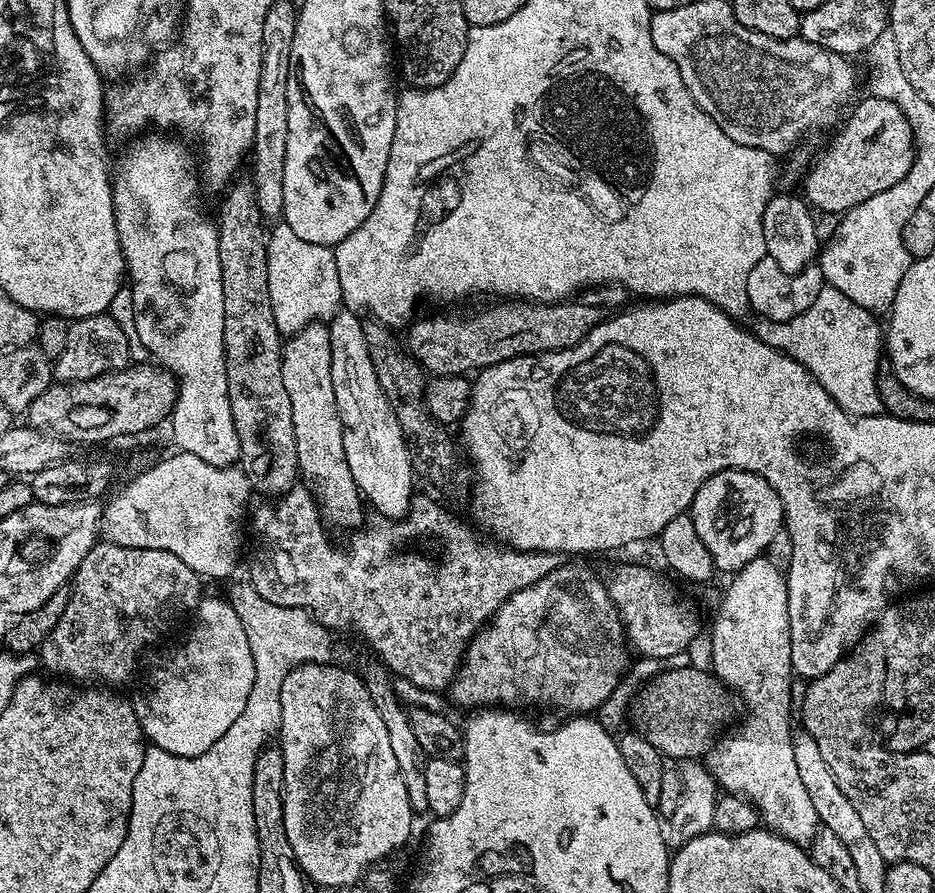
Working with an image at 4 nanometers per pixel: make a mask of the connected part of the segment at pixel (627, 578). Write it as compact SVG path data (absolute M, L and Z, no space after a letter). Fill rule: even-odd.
M620 564L609 576L603 577L612 604L624 622L624 635L631 651L652 660L668 660L686 651L700 632L699 614L680 600L675 586L667 580L669 577L661 572L640 564Z

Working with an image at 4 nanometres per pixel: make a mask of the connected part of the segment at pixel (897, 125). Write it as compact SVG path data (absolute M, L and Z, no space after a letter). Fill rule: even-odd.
M871 94L852 112L852 117L844 124L832 145L821 154L820 160L811 161L803 177L805 201L817 213L837 212L843 214L857 208L866 198L890 190L910 170L916 157L915 138L910 122L898 106L886 98Z

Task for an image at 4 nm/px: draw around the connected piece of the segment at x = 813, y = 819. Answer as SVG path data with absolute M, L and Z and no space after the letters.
M767 555L746 562L731 577L728 589L720 600L716 621L712 624L711 671L725 688L738 697L739 703L748 707L748 713L729 731L721 735L706 753L708 773L716 779L725 793L740 796L755 806L763 827L769 832L807 849L817 830L822 826L818 810L810 802L810 794L798 775L794 763L792 737L792 659L790 658L790 614L788 613L788 581L781 565L768 559Z

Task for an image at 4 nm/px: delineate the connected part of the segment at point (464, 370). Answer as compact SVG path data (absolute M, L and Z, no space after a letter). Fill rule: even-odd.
M567 300L555 304L539 302L496 302L493 308L484 308L477 316L436 316L433 320L420 320L407 329L406 348L413 360L432 376L462 376L475 373L519 356L535 356L541 352L577 345L596 326L607 319L608 312L596 304Z

